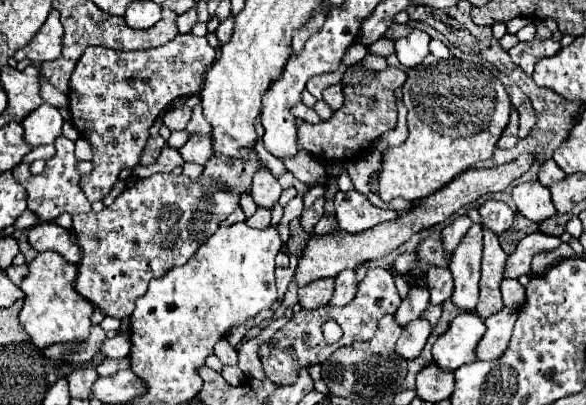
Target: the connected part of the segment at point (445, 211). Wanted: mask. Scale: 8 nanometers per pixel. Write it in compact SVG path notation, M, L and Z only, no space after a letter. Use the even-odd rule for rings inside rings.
M518 156L516 160L504 164L504 166L496 166L496 168L486 168L486 170L468 170L460 176L456 176L456 180L452 180L450 184L446 184L444 188L440 188L440 192L426 196L424 200L416 202L414 208L406 214L400 214L398 220L392 222L384 222L378 228L370 228L366 232L360 234L350 234L344 230L336 230L324 236L312 236L300 256L294 280L298 284L298 288L302 288L304 284L310 284L314 280L320 278L334 278L338 276L342 270L356 270L358 266L382 258L386 254L390 254L392 250L396 250L400 244L404 244L412 234L422 232L426 228L432 228L436 224L444 224L450 220L452 214L456 214L460 208L464 208L466 204L478 200L484 194L492 194L492 192L502 192L506 190L518 176L522 176L530 166L532 166L534 158L532 156Z

